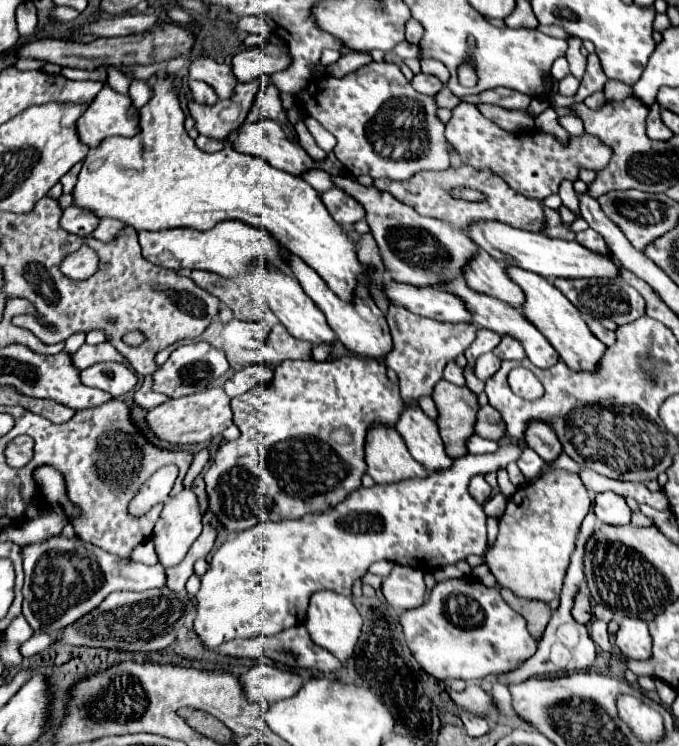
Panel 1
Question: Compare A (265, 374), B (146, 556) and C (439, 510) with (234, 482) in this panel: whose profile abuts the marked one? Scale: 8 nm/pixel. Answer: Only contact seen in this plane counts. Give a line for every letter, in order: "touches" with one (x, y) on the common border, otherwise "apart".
A: touches (256, 386)
B: apart
C: touches (299, 517)

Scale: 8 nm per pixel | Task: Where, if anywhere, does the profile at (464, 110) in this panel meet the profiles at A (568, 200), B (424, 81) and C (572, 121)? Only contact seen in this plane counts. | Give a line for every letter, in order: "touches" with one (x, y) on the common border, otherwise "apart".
A: touches (561, 181)
B: apart
C: touches (577, 136)

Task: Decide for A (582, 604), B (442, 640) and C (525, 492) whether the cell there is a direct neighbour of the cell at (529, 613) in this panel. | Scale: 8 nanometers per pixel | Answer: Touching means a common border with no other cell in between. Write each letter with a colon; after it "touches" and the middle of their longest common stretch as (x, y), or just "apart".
A: apart
B: touches (518, 613)
C: touches (523, 597)

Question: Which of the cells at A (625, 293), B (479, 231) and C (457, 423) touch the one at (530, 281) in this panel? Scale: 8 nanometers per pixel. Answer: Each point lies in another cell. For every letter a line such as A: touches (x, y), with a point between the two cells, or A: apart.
A: touches (568, 299)
B: touches (529, 271)
C: apart

